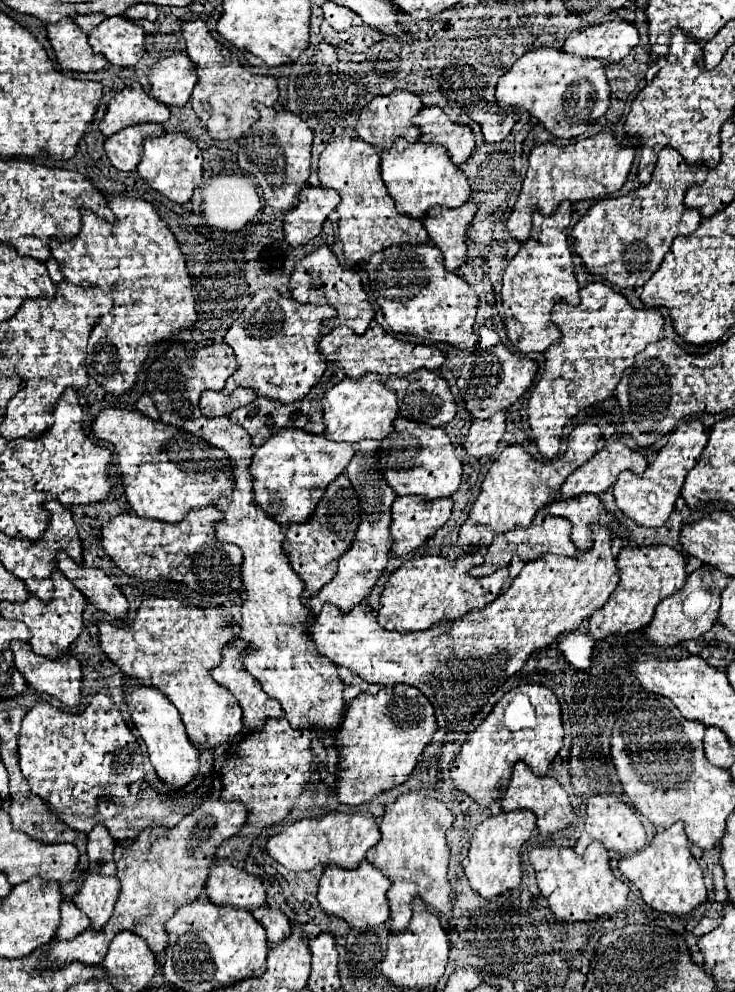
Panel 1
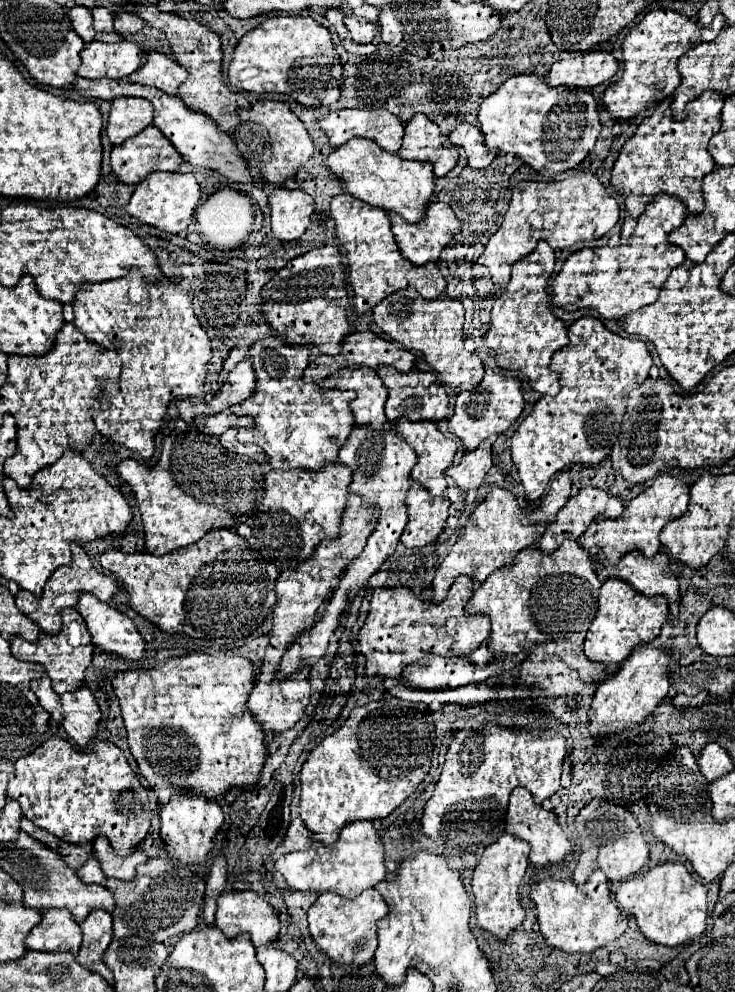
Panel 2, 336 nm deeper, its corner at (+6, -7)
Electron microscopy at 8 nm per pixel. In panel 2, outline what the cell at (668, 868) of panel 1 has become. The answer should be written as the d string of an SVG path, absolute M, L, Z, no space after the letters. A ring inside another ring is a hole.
M664 862L646 874L620 882L616 900L628 914L636 918L636 924L650 942L662 946L680 946L706 930L706 888L692 878L682 862Z

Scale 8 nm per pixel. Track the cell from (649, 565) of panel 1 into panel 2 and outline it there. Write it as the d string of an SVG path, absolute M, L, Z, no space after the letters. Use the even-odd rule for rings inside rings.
M608 578L598 596L598 612L590 624L584 640L584 654L594 662L622 662L638 644L650 642L660 634L668 616L668 600L664 596L644 596L634 590L626 580Z

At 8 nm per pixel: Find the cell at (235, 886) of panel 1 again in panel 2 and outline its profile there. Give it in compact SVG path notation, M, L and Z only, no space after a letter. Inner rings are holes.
M222 892L218 896L216 926L224 932L226 938L234 938L242 932L252 936L254 946L264 946L276 940L280 922L276 910L256 892Z

